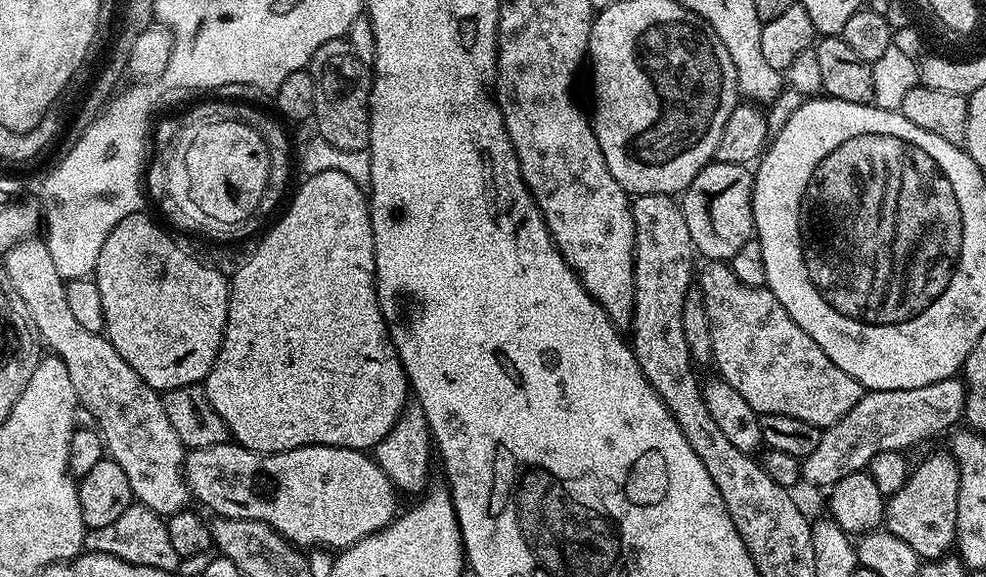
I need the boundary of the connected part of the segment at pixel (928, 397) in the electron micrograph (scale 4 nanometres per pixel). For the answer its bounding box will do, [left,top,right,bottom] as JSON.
[800,378,964,490]

